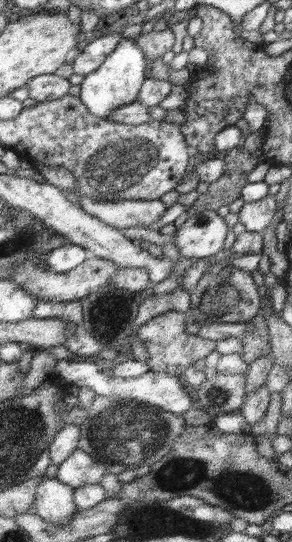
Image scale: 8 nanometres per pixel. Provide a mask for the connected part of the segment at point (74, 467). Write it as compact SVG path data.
M77 448L71 455L58 465L56 478L71 489L77 489L88 483L101 483L108 467L95 461L86 451Z

